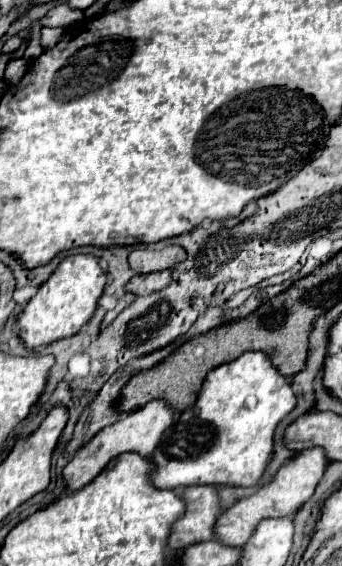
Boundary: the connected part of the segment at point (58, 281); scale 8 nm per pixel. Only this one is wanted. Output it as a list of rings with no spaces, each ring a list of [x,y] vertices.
[[[69,255],[59,267],[51,273],[51,277],[39,287],[39,291],[25,305],[17,325],[19,339],[27,349],[37,349],[41,345],[49,345],[53,341],[73,337],[79,329],[91,319],[97,299],[101,297],[107,283],[107,275],[99,267],[99,259],[93,255]]]

